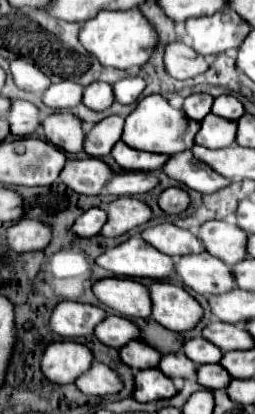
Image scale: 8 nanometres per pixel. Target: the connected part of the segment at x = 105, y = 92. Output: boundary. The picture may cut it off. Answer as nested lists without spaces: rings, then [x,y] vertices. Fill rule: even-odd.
[[[94,82],[94,84],[84,88],[84,100],[82,102],[88,108],[98,110],[98,112],[108,110],[114,104],[114,90],[106,82]]]

